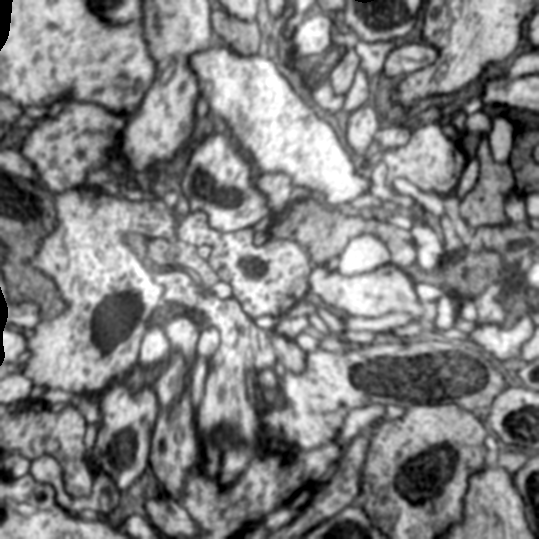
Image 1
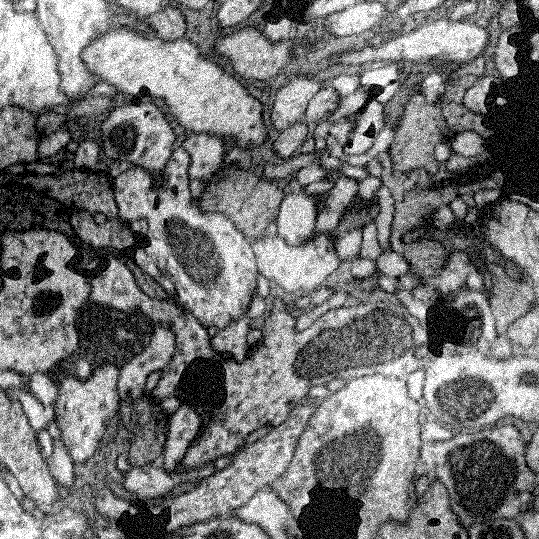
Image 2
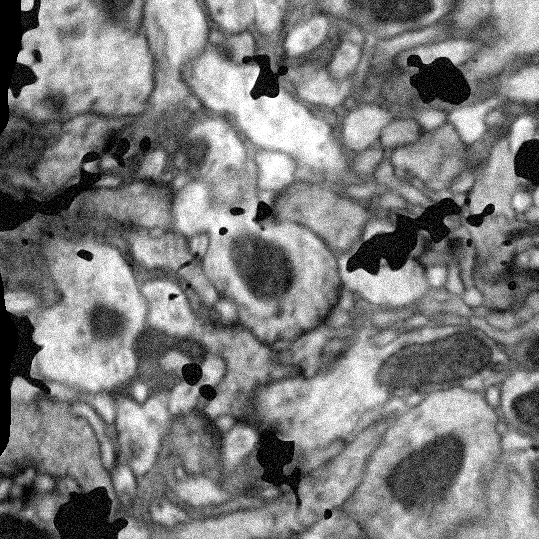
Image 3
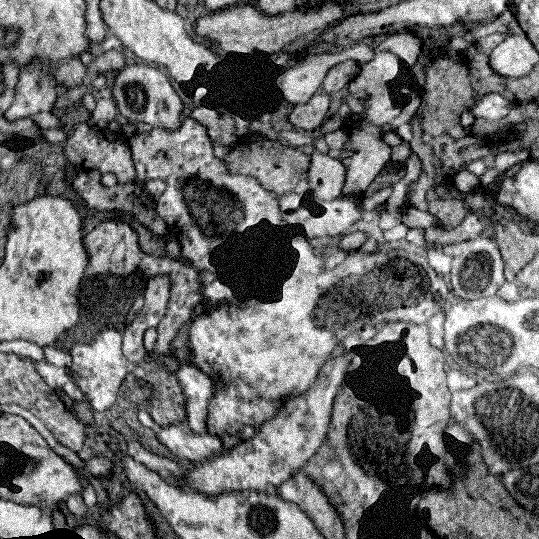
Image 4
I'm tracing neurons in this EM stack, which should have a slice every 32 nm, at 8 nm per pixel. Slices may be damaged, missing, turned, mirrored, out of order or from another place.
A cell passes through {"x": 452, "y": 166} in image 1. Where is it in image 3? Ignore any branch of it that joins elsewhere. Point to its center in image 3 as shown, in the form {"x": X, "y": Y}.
{"x": 423, "y": 160}

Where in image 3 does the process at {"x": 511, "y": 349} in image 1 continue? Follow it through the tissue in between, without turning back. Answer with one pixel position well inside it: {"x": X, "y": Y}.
{"x": 504, "y": 320}

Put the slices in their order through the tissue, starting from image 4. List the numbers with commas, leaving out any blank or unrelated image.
4, 2, 3, 1

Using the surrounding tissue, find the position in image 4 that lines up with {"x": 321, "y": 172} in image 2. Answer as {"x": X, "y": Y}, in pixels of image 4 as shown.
{"x": 350, "y": 139}

